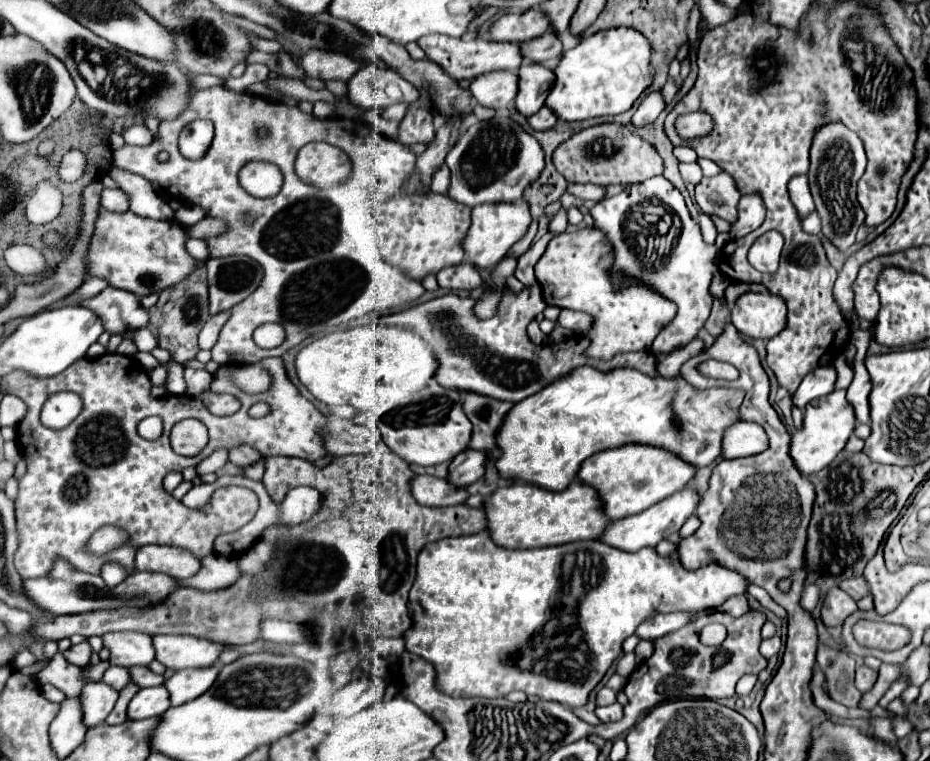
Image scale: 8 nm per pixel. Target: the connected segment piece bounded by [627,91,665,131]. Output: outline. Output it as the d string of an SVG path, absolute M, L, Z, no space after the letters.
M661 91L659 93L651 93L641 105L639 109L635 111L635 115L631 117L631 123L627 125L631 131L637 131L641 127L647 127L651 123L655 123L655 119L659 117L659 113L665 109L665 103L663 103L663 97L661 97Z

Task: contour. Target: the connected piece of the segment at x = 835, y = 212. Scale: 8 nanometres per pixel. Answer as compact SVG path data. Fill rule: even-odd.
M831 123L817 131L811 145L811 167L809 167L809 187L815 199L817 213L821 217L823 235L839 249L845 251L855 243L857 229L865 221L865 213L857 203L855 189L857 181L865 173L867 157L861 139L841 123Z

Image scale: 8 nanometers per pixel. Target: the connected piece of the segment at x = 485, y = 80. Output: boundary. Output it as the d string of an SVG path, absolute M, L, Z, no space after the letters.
M493 71L471 81L471 95L489 109L509 107L517 97L519 77L513 71Z

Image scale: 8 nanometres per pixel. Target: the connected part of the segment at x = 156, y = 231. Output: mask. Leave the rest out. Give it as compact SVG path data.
M101 209L91 241L89 267L107 267L107 281L111 287L131 291L137 297L161 293L165 287L177 285L197 269L197 261L185 249L187 239L189 235L185 227L181 227L181 223L177 225L175 219L155 221L131 211L109 213Z

